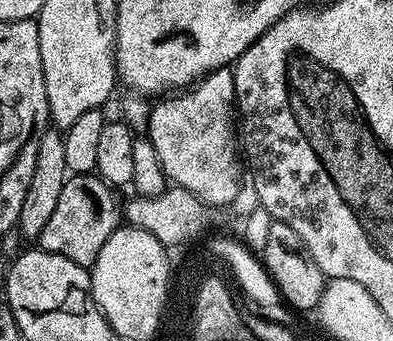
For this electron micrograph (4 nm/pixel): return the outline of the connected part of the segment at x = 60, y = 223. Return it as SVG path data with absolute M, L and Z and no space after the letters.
M95 174L86 176L69 175L68 180L62 186L62 194L58 197L54 214L42 226L38 247L43 252L50 254L62 254L62 258L70 258L70 262L78 262L83 268L91 269L92 263L98 258L98 250L106 246L106 238L114 234L114 230L122 224L122 204L116 201L113 185L107 184Z

